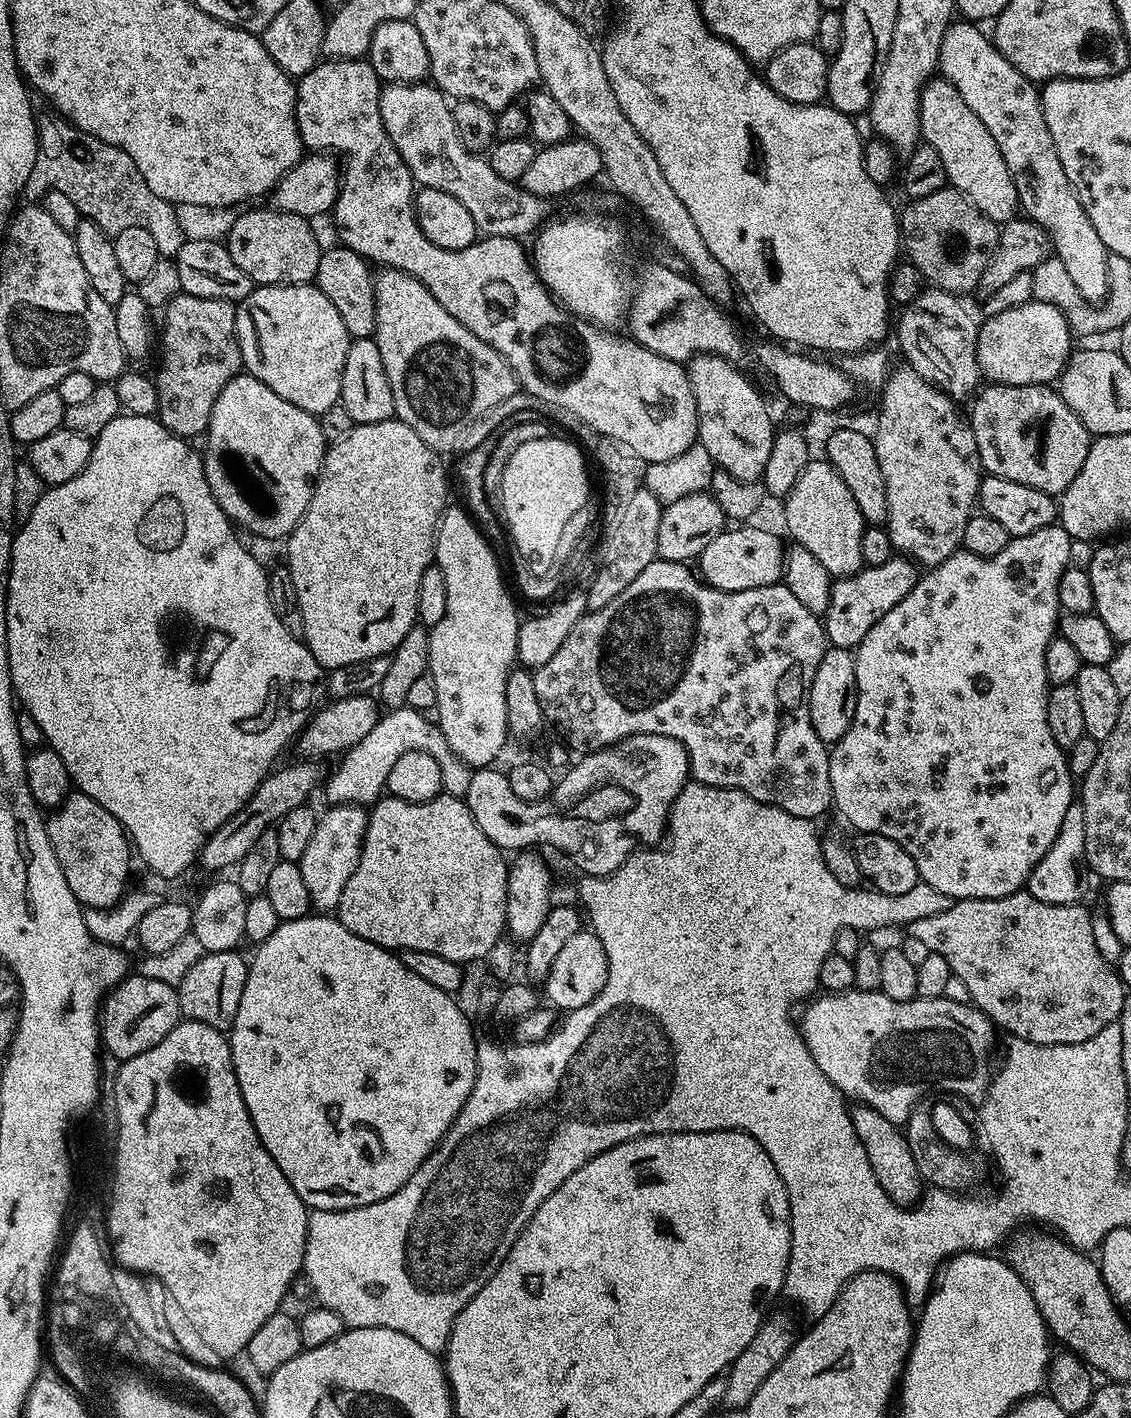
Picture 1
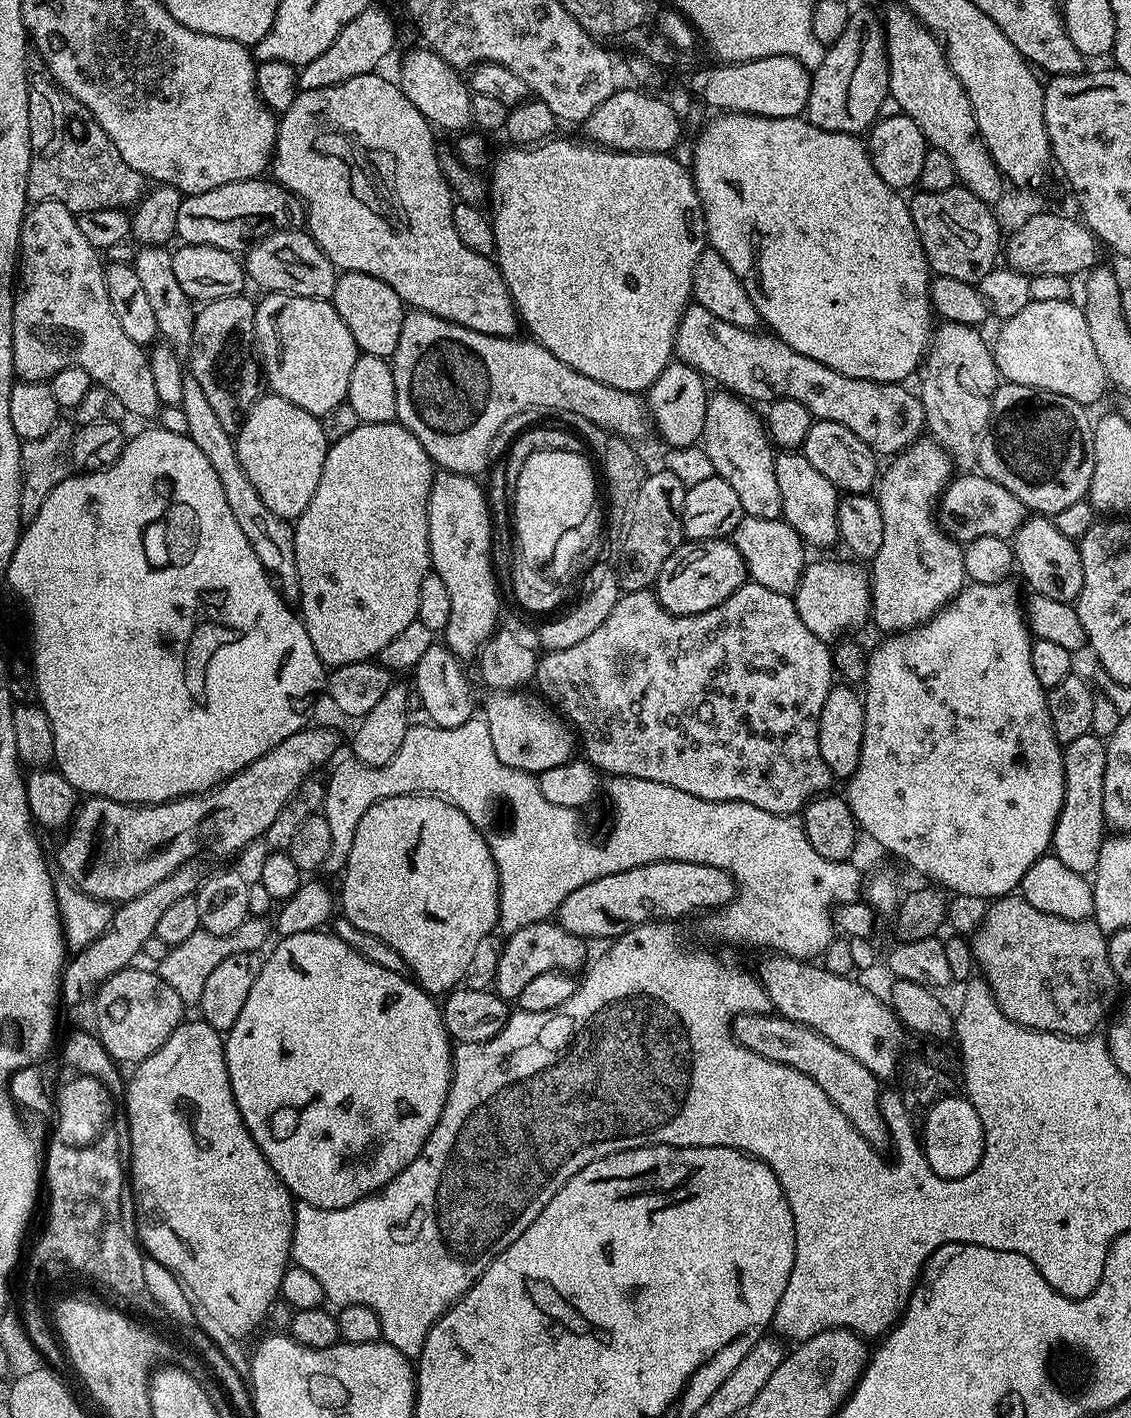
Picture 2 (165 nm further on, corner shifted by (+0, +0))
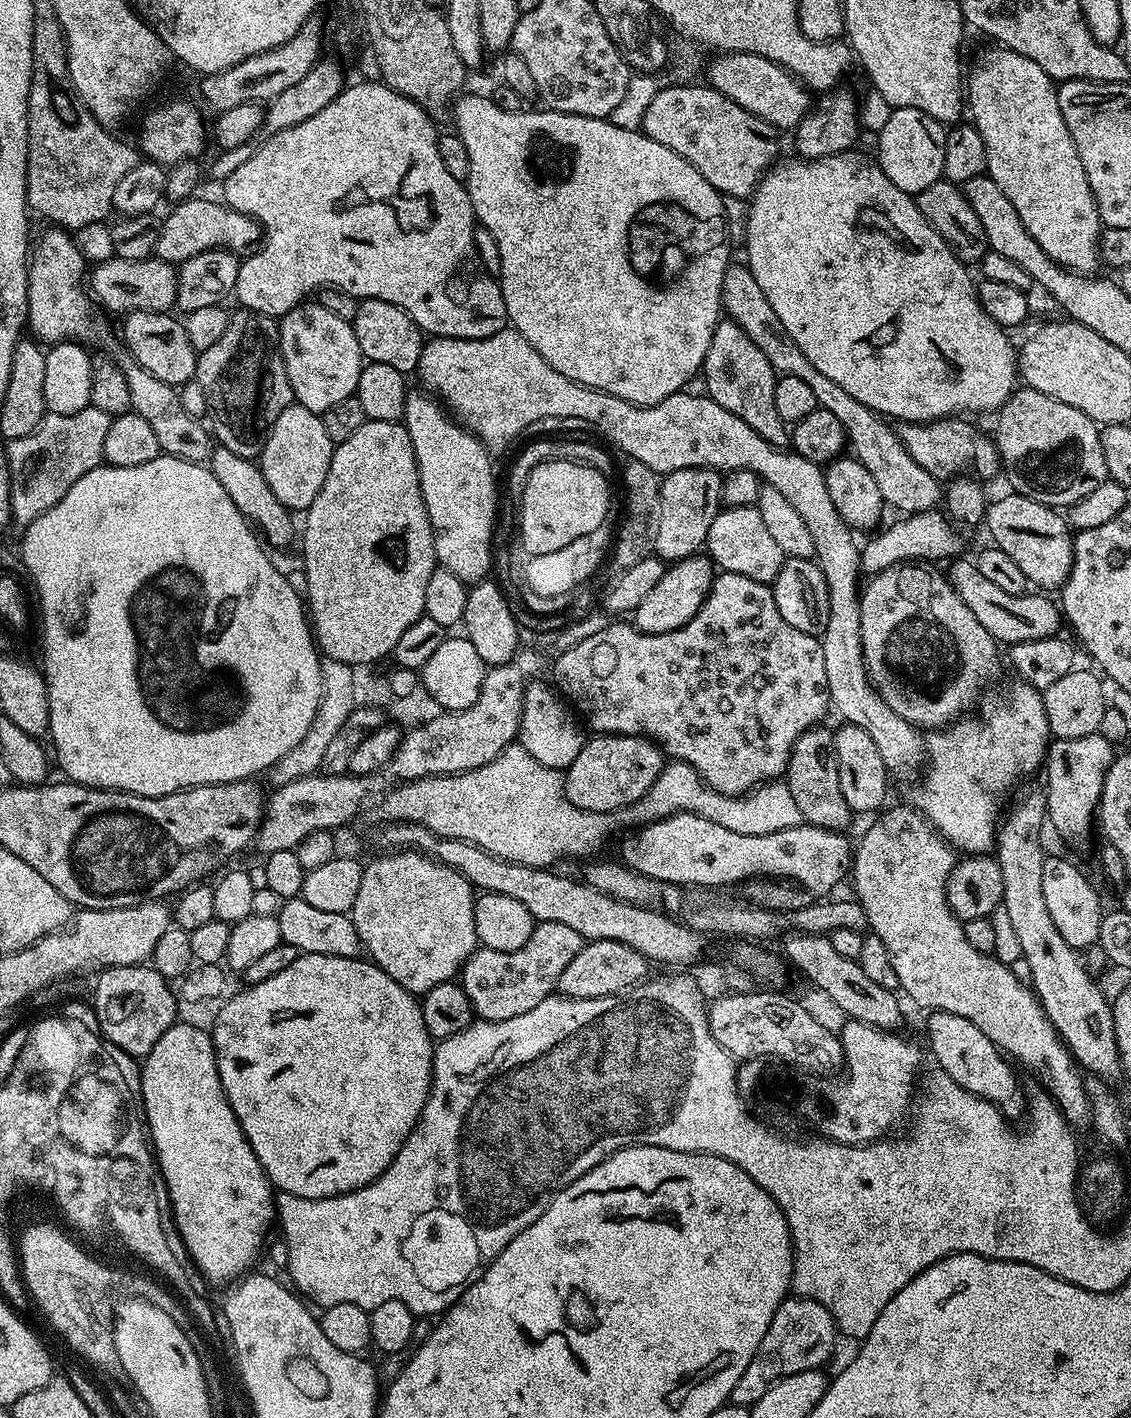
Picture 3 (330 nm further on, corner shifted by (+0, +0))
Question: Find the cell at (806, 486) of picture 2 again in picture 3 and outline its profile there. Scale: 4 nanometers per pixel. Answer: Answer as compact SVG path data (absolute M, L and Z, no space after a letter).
M729 318L721 319L714 330L714 338L710 338L710 350L704 359L702 377L706 387L706 395L718 402L722 410L730 410L730 414L738 414L750 430L758 430L766 442L779 448L788 448L790 444L790 428L782 418L778 418L778 406L774 406L774 386L778 373L772 368L762 350L750 340L742 326Z

